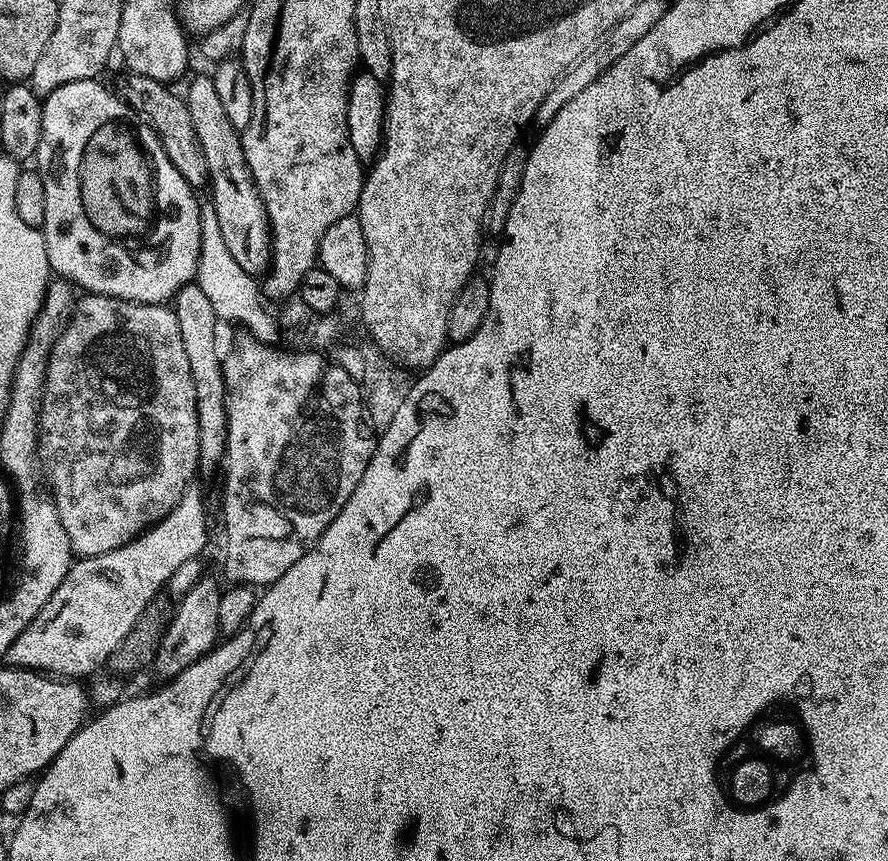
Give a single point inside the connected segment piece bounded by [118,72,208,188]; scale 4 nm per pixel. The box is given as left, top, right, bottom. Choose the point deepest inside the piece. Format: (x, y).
(167, 115)

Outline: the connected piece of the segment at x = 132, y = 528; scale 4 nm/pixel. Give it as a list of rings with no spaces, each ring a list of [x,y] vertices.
[[[135,304],[130,308],[130,314],[118,322],[116,328],[112,328],[112,346],[100,346],[100,362],[78,362],[80,358],[80,350],[82,350],[82,336],[78,334],[78,330],[63,330],[56,345],[52,351],[52,358],[47,365],[47,384],[46,392],[49,397],[55,396],[56,402],[47,401],[41,405],[41,419],[43,429],[52,426],[52,432],[70,432],[68,426],[74,426],[70,432],[72,436],[68,438],[72,446],[78,446],[78,436],[82,436],[86,432],[90,448],[98,444],[98,450],[94,454],[84,452],[84,466],[90,468],[90,486],[88,490],[76,490],[76,482],[78,480],[70,480],[68,490],[60,494],[60,503],[56,506],[60,517],[62,518],[62,526],[66,526],[66,534],[72,543],[72,551],[77,557],[85,556],[101,556],[107,552],[112,552],[116,548],[123,548],[129,543],[130,539],[138,530],[143,529],[153,523],[154,518],[163,517],[165,513],[172,509],[173,505],[180,501],[180,496],[184,493],[185,488],[193,483],[192,475],[196,472],[196,467],[202,464],[202,453],[200,443],[198,442],[198,410],[196,409],[196,387],[194,386],[194,374],[190,372],[190,358],[186,356],[186,349],[182,346],[182,330],[178,330],[178,318],[173,314],[171,307],[164,304]]]

